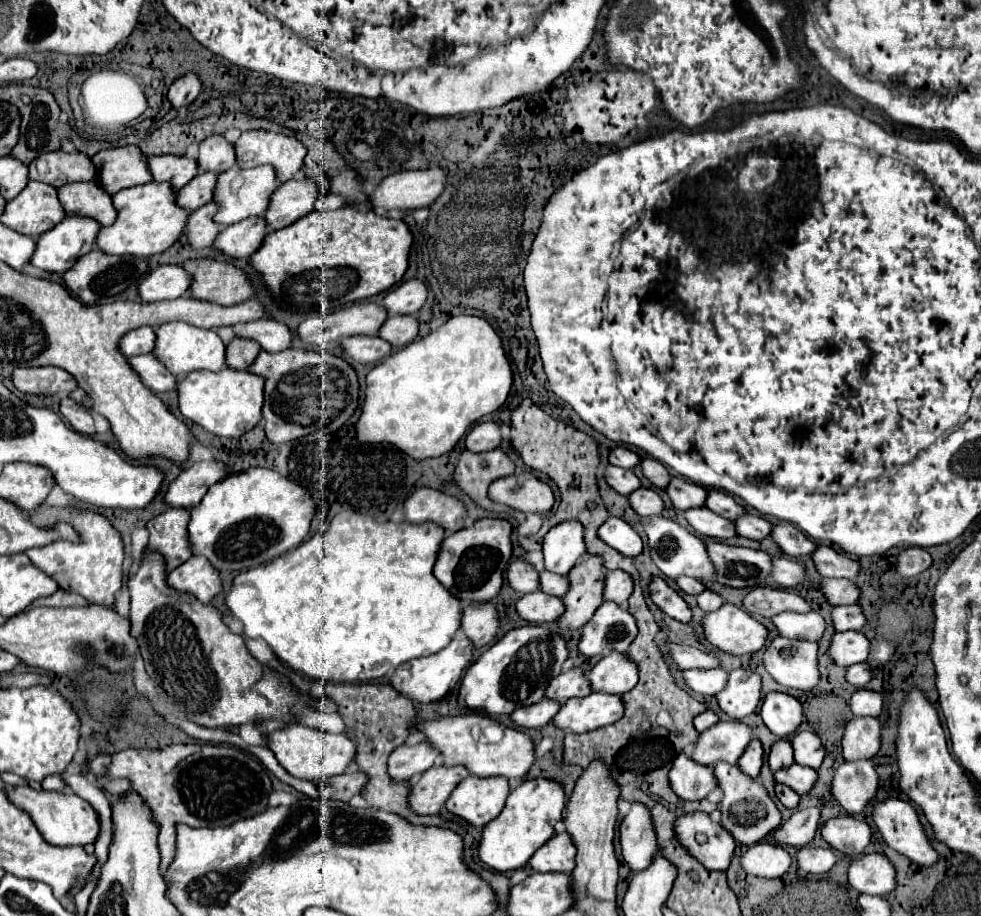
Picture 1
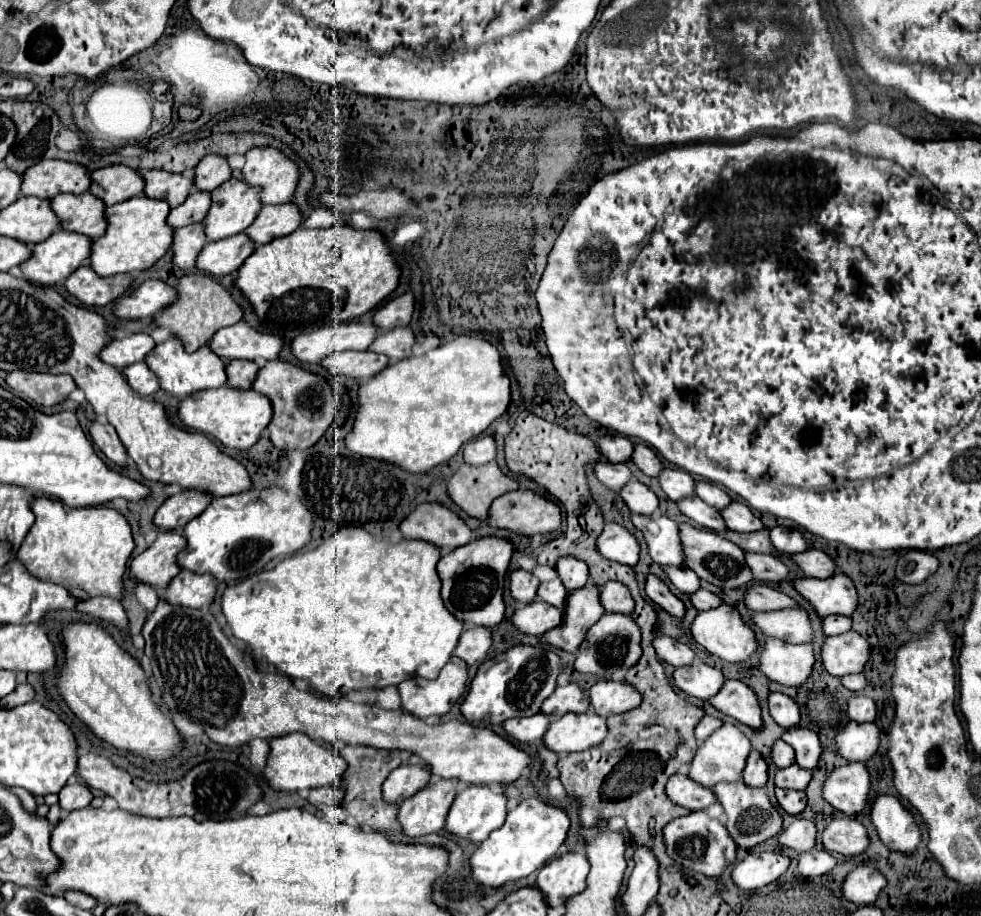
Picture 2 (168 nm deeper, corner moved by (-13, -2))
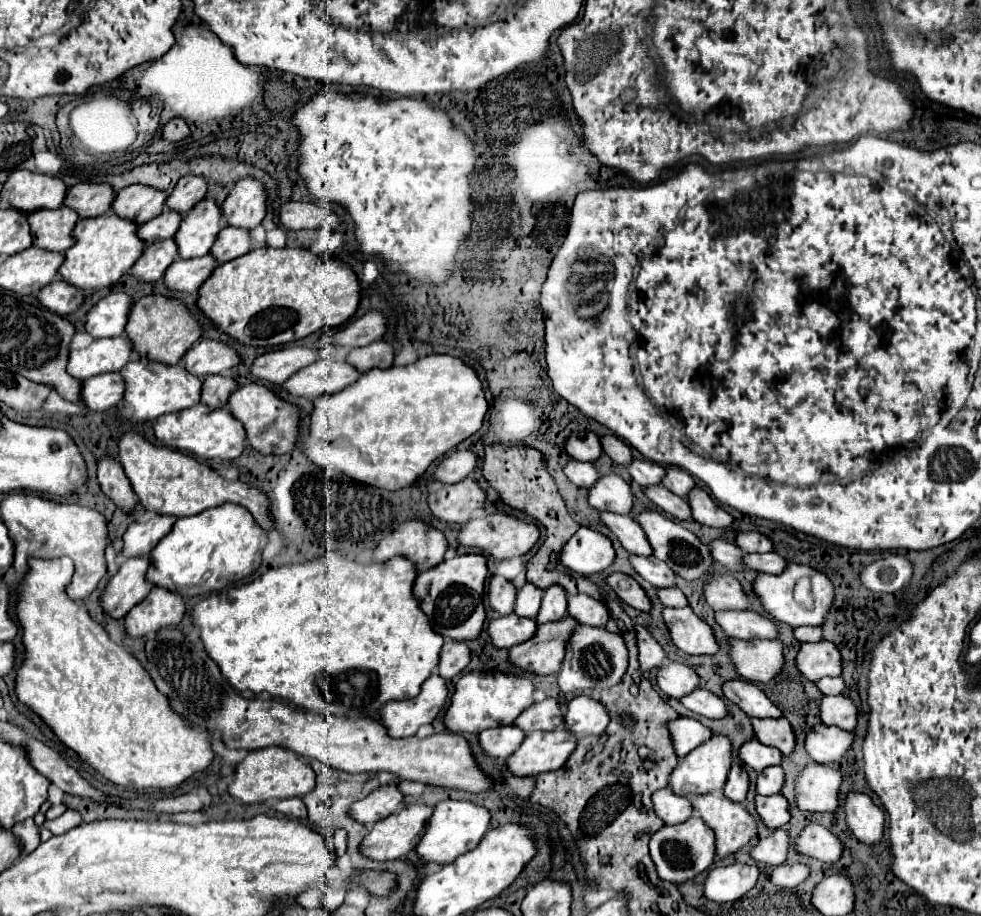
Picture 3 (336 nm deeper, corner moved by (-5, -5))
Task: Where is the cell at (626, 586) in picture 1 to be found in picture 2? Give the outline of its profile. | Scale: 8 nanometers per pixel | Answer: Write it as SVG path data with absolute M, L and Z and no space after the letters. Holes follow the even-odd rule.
M606 582L600 588L600 604L606 612L622 612L626 616L630 616L634 610L634 600L628 588L620 582Z

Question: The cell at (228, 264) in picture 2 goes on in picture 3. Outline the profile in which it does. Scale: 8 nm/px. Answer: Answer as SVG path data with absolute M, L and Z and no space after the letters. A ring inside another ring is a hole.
M204 255L198 259L178 259L166 269L164 283L176 291L198 291L202 283L212 275L218 261L214 255Z

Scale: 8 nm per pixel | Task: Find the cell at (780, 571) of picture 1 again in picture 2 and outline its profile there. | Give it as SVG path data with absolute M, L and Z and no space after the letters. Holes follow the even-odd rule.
M744 552L748 568L754 572L754 580L758 582L780 582L786 580L788 568L774 556Z

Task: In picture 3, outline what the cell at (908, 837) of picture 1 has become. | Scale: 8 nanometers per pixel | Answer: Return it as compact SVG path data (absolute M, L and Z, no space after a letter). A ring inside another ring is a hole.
M848 793L844 813L846 813L846 823L858 841L866 845L882 841L884 813L868 795Z

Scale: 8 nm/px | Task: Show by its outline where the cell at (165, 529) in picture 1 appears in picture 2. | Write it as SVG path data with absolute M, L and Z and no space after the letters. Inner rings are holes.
M158 532L156 542L130 562L130 578L156 590L166 588L166 584L180 572L176 556L184 546L186 538L180 532Z

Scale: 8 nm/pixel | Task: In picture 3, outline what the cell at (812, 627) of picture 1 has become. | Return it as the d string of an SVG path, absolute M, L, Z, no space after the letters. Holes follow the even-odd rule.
M718 611L718 625L726 635L736 639L776 639L778 625L760 613L754 611Z

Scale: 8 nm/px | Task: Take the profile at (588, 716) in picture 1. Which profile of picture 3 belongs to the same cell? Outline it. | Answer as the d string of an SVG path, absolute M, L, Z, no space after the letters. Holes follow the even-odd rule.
M568 729L534 731L526 735L520 749L508 759L508 769L514 775L538 775L556 771L574 753L578 737Z

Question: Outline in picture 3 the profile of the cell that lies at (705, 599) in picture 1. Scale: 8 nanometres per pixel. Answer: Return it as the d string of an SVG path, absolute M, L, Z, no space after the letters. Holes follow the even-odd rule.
M668 587L668 589L658 589L658 597L666 607L688 607L686 595L678 587Z

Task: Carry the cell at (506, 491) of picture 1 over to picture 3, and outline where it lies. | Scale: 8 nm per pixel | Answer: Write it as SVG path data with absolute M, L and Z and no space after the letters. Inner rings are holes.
M496 511L496 513L488 513L488 515L480 515L480 517L470 519L470 523L466 523L462 527L458 539L460 539L462 545L482 547L488 555L502 561L502 559L508 559L508 557L514 557L514 555L528 553L536 545L536 541L540 539L540 529L534 523L528 523L524 519L512 517L512 515L502 513L502 511Z

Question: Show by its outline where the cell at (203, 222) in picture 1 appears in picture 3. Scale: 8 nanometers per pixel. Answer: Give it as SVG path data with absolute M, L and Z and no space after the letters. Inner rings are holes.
M164 239L146 247L138 263L130 269L130 273L142 281L158 281L164 277L168 265L172 265L178 257L178 245L174 239Z

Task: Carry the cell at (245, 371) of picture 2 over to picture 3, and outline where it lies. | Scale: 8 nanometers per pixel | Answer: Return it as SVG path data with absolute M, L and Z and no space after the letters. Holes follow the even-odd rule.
M210 375L204 379L202 389L202 403L210 407L226 407L230 393L238 387L238 383L232 377L226 375Z

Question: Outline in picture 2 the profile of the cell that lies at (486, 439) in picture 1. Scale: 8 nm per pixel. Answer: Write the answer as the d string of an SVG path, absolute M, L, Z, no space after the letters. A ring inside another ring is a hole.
M484 434L480 438L466 442L462 452L464 452L464 462L468 466L482 466L482 464L488 464L490 460L496 458L496 444L494 444L492 436Z

